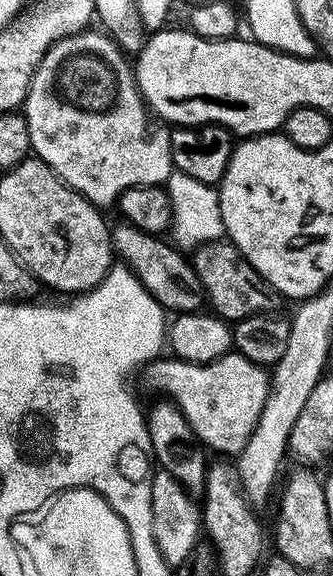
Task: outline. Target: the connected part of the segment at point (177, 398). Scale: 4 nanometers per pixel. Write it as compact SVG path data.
M236 351L225 353L220 359L203 365L169 360L149 362L141 370L143 387L170 400L182 412L184 419L188 419L188 427L192 427L195 438L207 450L215 449L218 455L237 455L244 443L248 443L260 419L260 411L264 411L271 374Z

